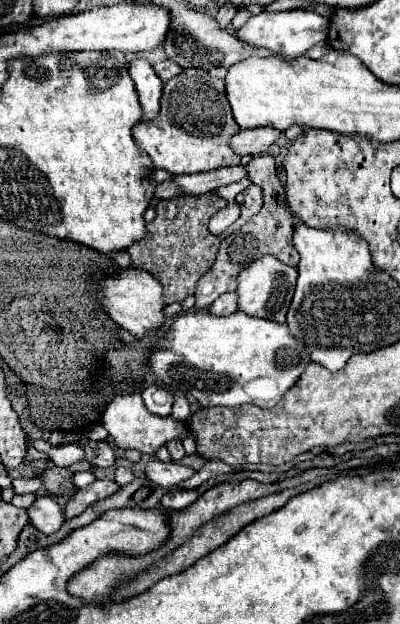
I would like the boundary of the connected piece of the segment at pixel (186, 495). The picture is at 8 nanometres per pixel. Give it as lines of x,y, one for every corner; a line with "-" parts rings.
213,480
205,482
201,488
195,488
195,490
177,490
177,492
169,492
169,494
165,494
165,496
161,498
159,508
163,508
163,510
171,508
173,512
175,512
175,510
177,510
177,512
179,512
179,510
185,510
185,508
189,508
203,492
207,492
211,486
213,486

